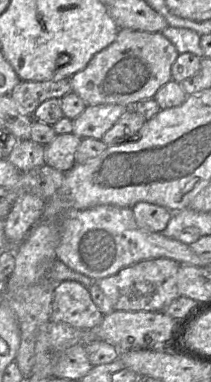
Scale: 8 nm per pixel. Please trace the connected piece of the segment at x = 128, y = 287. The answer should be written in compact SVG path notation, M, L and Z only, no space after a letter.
M169 258L147 259L121 269L118 273L99 280L93 280L98 284L104 295L110 300L114 310L123 311L162 311L174 299L179 297L177 287L177 273L180 264Z

